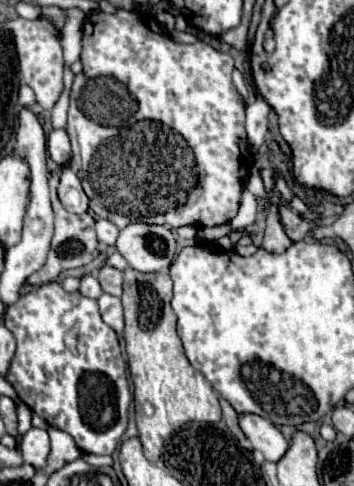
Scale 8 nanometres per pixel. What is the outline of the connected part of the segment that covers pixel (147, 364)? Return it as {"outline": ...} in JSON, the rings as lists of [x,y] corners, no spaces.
{"outline":[[[132,268],[124,270],[124,342],[128,368],[134,382],[134,408],[138,438],[150,462],[156,462],[164,452],[164,440],[170,438],[186,422],[218,422],[220,404],[214,388],[194,366],[190,366],[184,346],[176,334],[176,314],[170,306],[172,282],[168,274],[142,274]]]}

